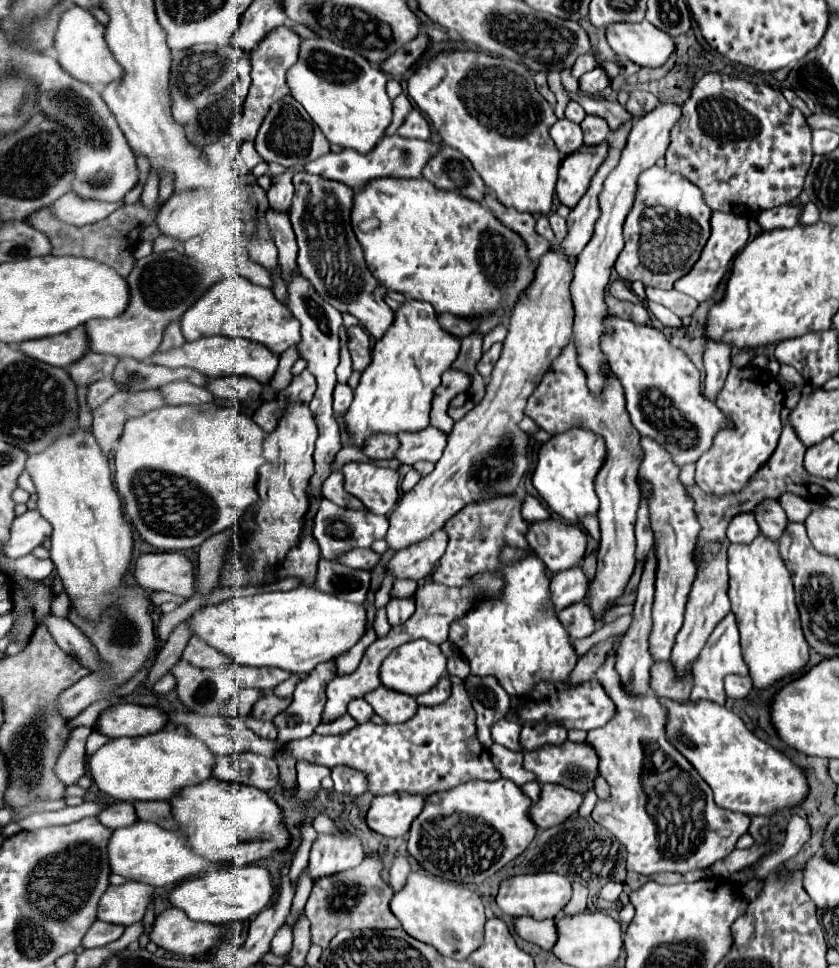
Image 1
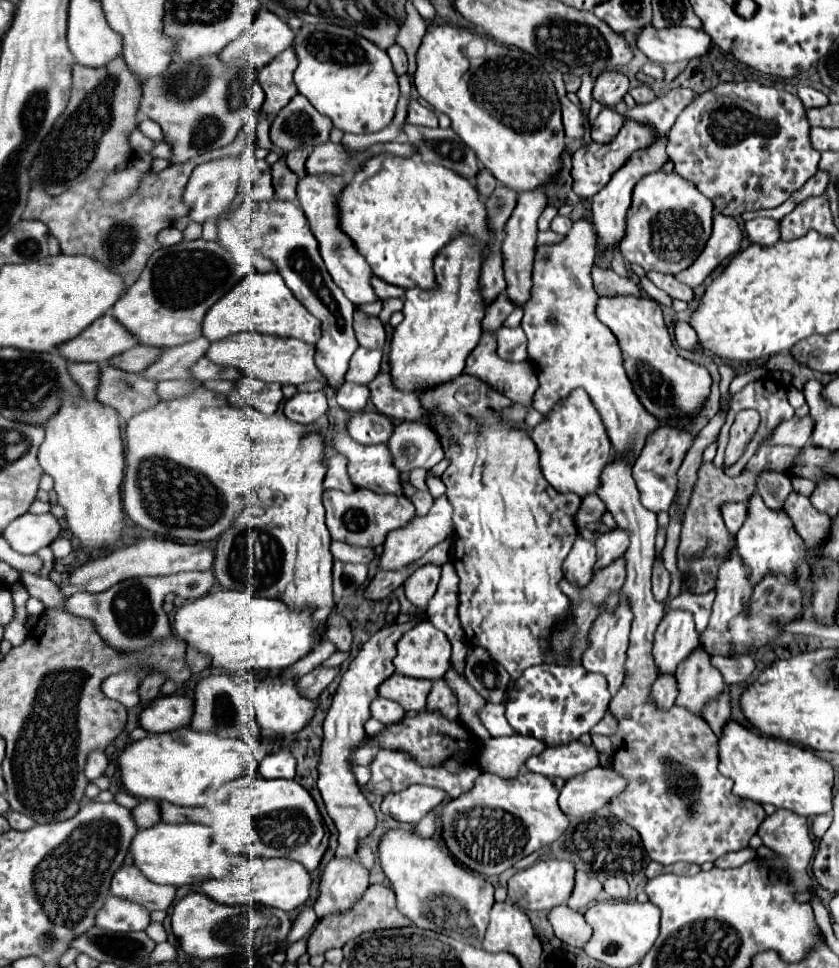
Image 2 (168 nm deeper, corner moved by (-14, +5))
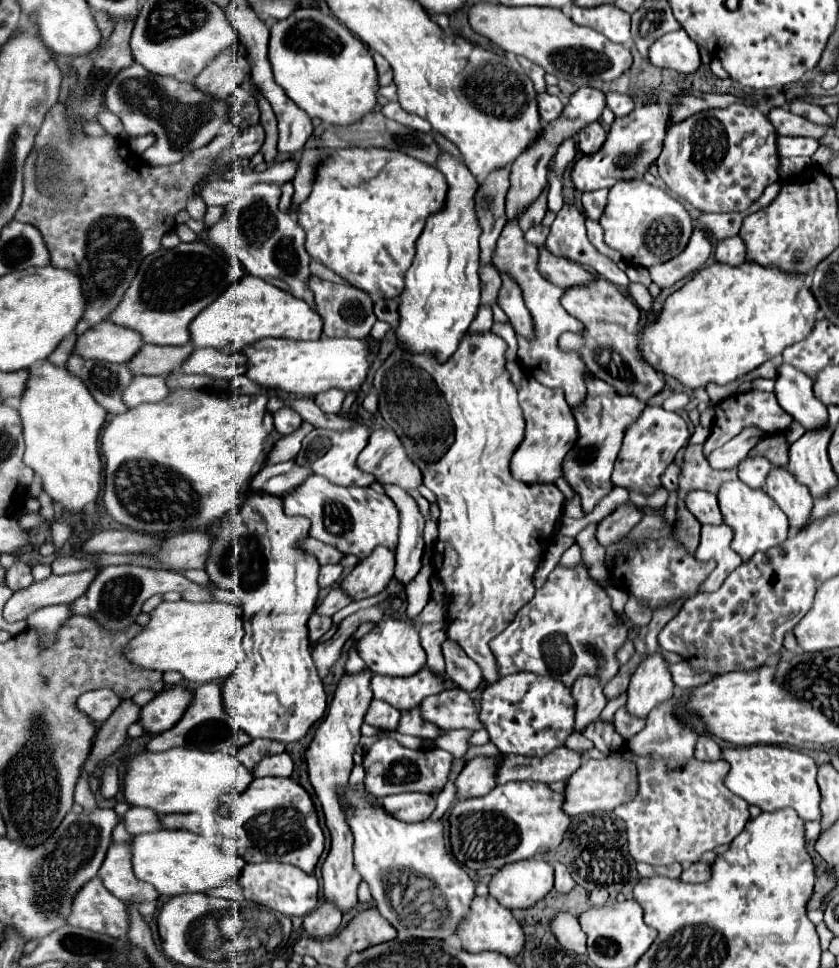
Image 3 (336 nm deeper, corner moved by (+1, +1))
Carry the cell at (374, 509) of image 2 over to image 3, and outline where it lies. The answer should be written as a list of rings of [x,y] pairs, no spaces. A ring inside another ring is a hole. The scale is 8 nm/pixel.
[[[311,475],[297,491],[285,495],[285,513],[307,517],[311,521],[309,535],[337,547],[343,555],[351,553],[365,559],[377,545],[389,547],[391,551],[397,547],[397,507],[385,493],[375,493],[371,487],[341,487],[329,483],[325,477]]]

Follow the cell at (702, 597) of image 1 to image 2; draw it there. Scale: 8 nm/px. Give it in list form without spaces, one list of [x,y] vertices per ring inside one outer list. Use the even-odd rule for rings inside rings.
[[[702,645],[688,655],[684,663],[676,669],[676,679],[678,679],[678,699],[676,705],[682,705],[694,713],[700,713],[704,703],[712,697],[716,697],[722,687],[724,679],[716,667],[712,667],[710,653],[702,649]]]

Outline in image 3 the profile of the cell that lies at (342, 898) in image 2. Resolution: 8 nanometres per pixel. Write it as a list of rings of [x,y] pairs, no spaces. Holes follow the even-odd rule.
[[[325,901],[323,905],[319,905],[315,911],[311,911],[303,919],[303,927],[309,937],[329,939],[339,931],[341,919],[343,919],[341,911],[335,905],[331,905],[329,901]]]

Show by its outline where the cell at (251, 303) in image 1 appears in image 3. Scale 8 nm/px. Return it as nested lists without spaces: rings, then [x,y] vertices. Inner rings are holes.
[[[245,275],[221,293],[207,309],[203,309],[189,325],[191,343],[195,347],[215,347],[243,351],[257,339],[285,337],[285,339],[319,339],[323,333],[323,319],[311,309],[309,303],[265,283],[259,277]]]

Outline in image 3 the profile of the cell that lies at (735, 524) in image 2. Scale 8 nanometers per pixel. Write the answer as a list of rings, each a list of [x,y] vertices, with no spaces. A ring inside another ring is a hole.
[[[689,491],[685,495],[685,507],[697,517],[699,523],[713,523],[719,525],[723,521],[723,515],[717,505],[717,497],[707,491]]]

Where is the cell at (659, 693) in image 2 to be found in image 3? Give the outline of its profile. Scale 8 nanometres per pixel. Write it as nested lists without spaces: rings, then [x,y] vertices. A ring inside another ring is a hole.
[[[621,707],[621,709],[615,713],[613,727],[615,727],[615,731],[617,731],[623,739],[629,739],[629,737],[637,735],[637,733],[645,727],[645,719],[637,719],[637,717],[629,715],[629,713]]]

